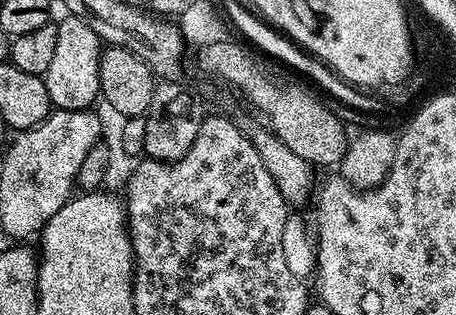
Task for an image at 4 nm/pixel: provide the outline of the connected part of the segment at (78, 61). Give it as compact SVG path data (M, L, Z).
M64 16L56 22L58 44L50 68L46 68L43 80L53 107L57 110L86 110L95 107L100 98L100 56L102 43L94 28L81 19Z

